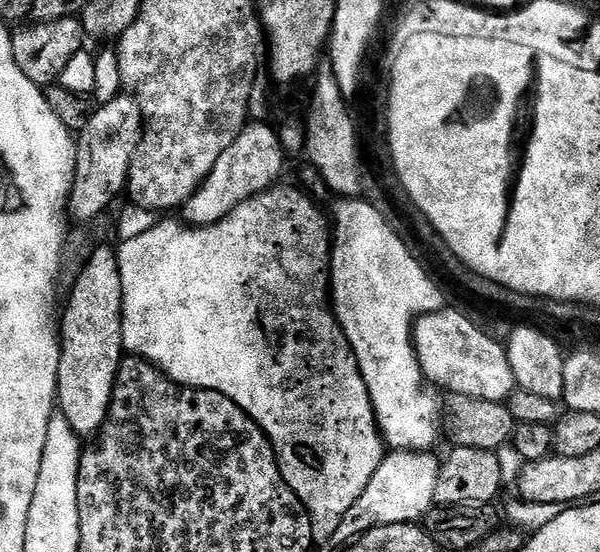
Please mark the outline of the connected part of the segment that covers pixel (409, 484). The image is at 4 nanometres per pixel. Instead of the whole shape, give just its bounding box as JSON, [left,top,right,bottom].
[362,449,442,526]

